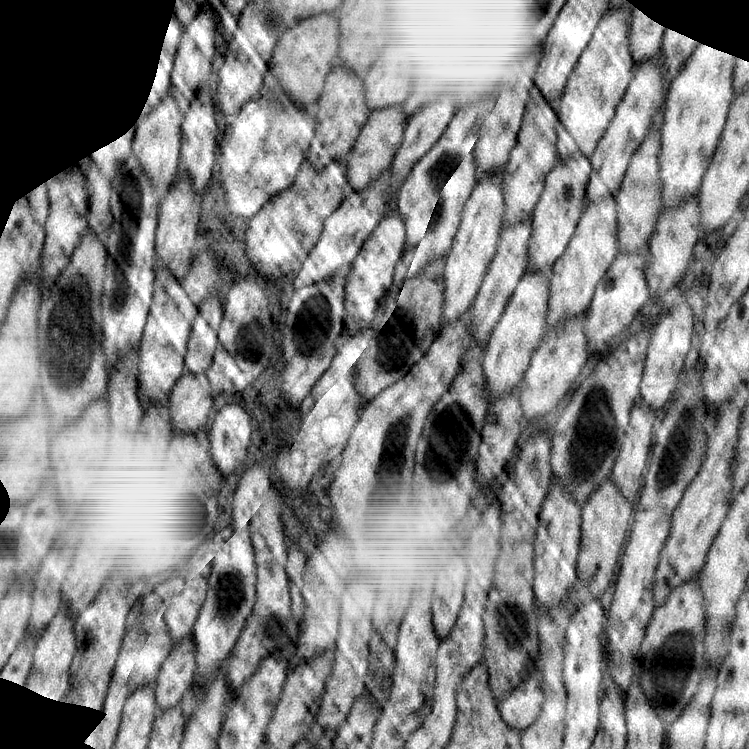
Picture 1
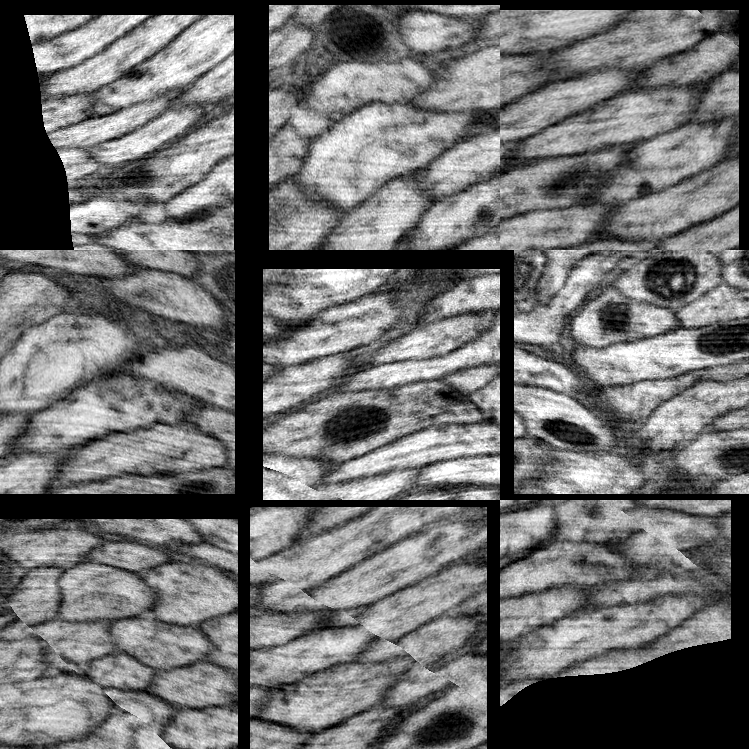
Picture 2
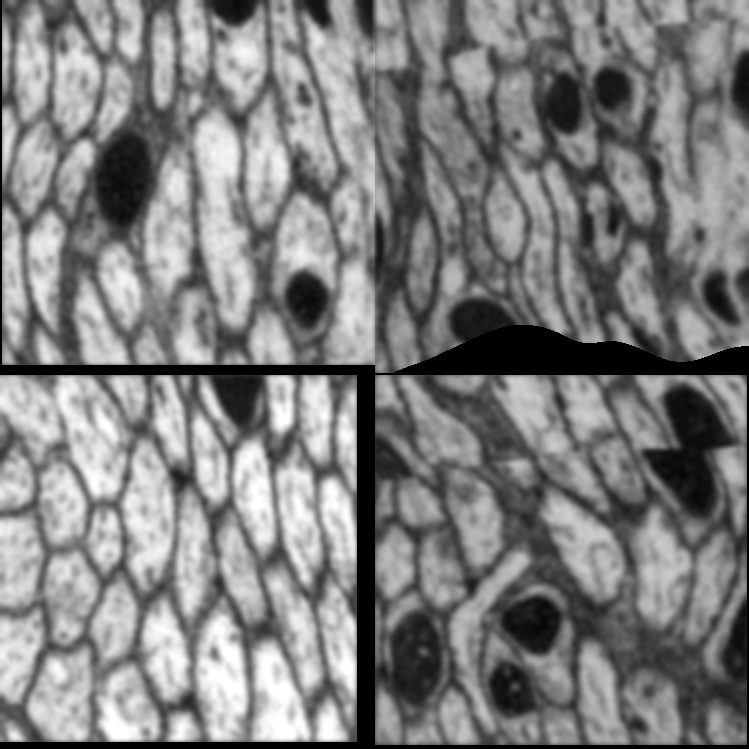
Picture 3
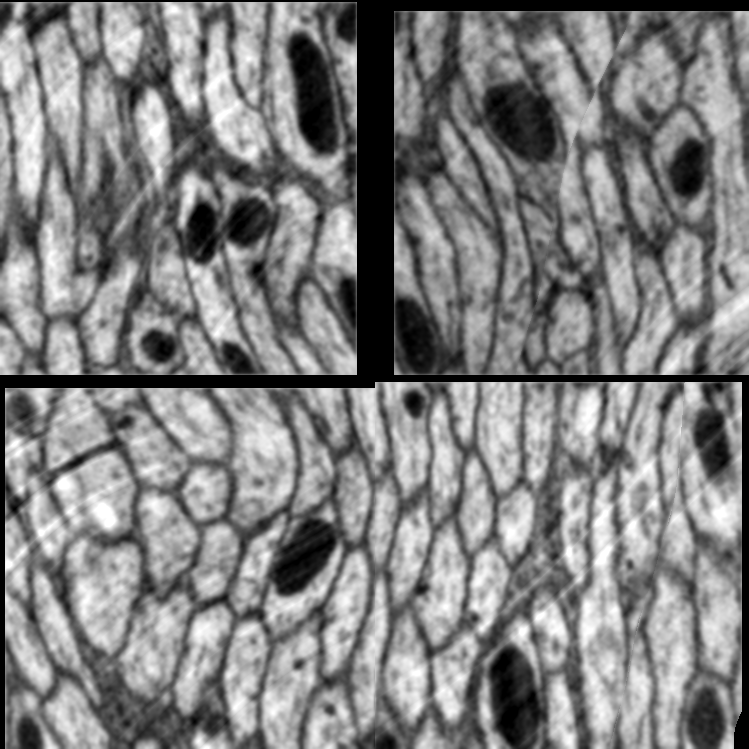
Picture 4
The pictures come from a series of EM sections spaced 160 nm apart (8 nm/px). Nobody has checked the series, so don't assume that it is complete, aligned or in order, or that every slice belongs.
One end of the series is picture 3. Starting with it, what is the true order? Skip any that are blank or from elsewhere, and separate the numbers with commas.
3, 2, 4, 1

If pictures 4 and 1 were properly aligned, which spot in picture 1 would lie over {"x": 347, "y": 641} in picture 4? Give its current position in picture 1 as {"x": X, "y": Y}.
{"x": 441, "y": 347}

